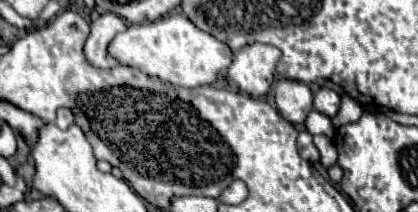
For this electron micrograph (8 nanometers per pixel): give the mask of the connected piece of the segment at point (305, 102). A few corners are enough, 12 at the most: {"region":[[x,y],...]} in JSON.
{"region":[[280,79],[274,87],[278,111],[304,125],[312,91],[300,81]]}

